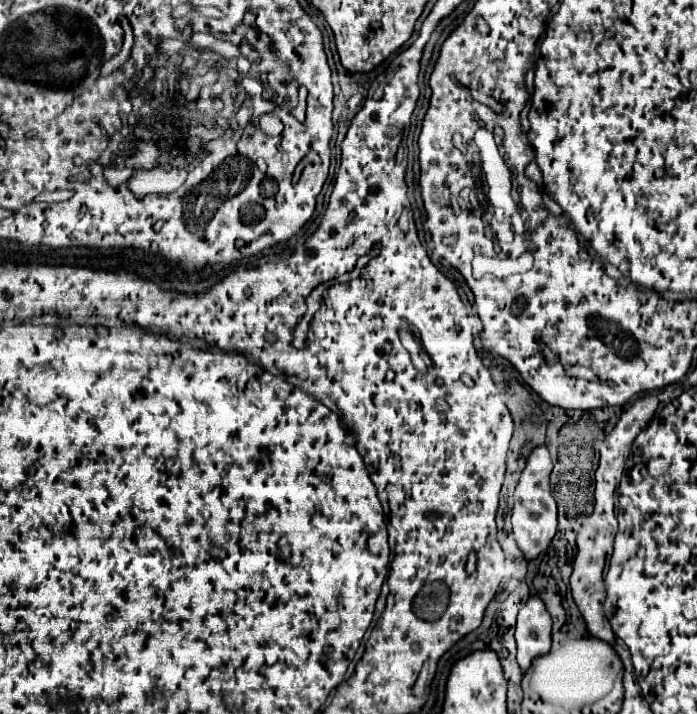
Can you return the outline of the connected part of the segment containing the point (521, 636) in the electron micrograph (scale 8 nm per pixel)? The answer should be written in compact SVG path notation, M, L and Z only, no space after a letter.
M531 597L517 617L517 663L525 673L533 659L551 651L551 617L539 597Z

